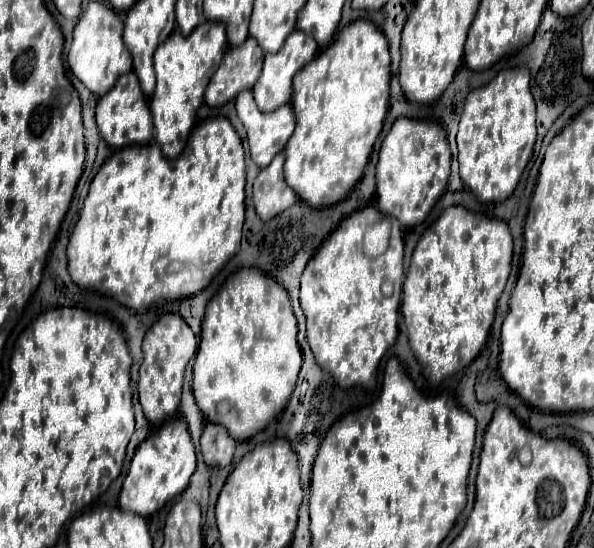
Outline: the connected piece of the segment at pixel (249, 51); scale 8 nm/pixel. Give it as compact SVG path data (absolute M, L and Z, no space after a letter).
M247 37L247 41L239 47L229 47L223 63L209 81L205 93L207 105L225 105L227 101L235 99L237 93L241 93L243 89L251 89L261 73L261 63L263 49L253 37Z

